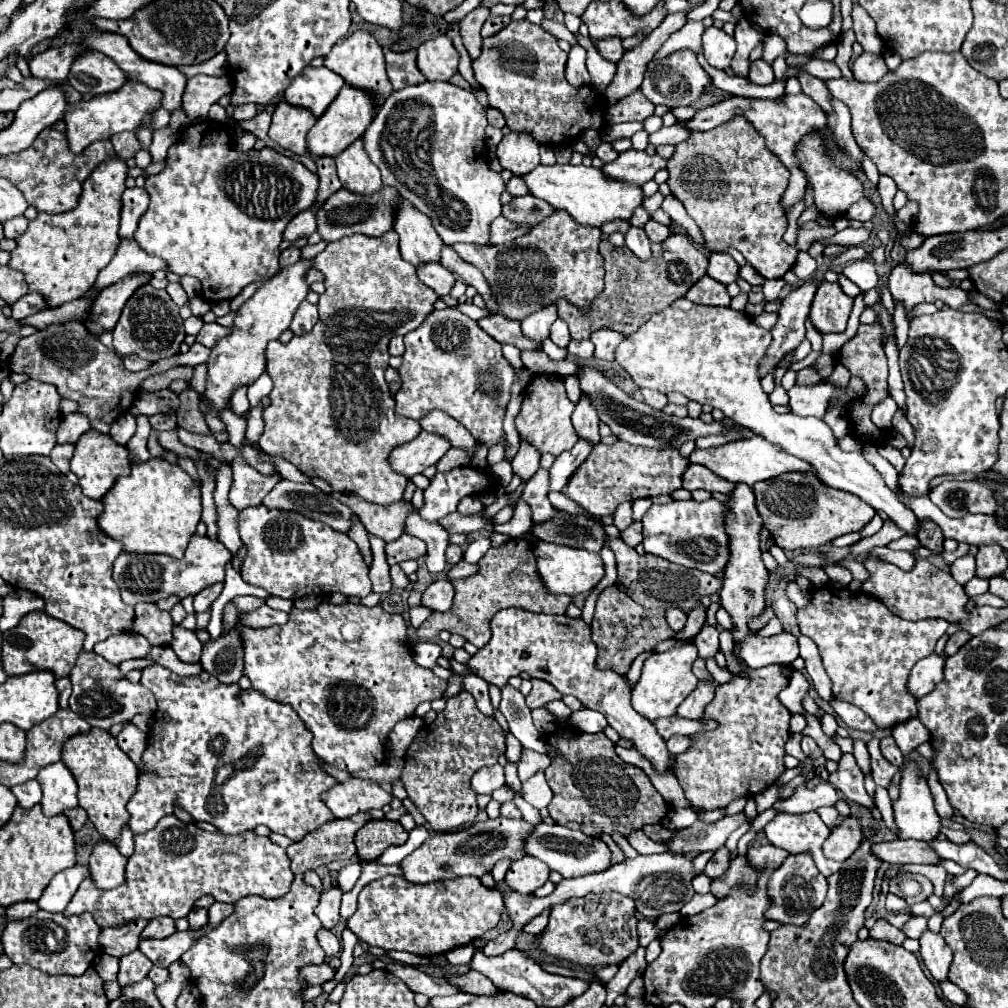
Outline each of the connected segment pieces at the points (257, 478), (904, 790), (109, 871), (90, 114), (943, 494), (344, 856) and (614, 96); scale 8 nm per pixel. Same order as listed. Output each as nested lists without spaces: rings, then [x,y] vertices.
[[[240,455],[232,461],[232,469],[234,469],[234,483],[228,501],[238,511],[260,505],[262,499],[274,489],[274,485],[282,481],[280,473],[262,475],[252,465],[248,465]]]
[[[908,761],[902,773],[900,797],[894,801],[894,823],[898,839],[932,841],[942,829],[928,783],[914,761]]]
[[[100,839],[90,855],[90,873],[98,887],[112,889],[120,883],[124,883],[124,867],[126,857],[118,851],[116,843]]]
[[[128,81],[118,93],[114,91],[112,95],[92,97],[90,101],[68,103],[62,117],[62,121],[66,123],[68,149],[72,153],[82,153],[94,141],[104,141],[110,139],[114,133],[130,131],[140,123],[140,119],[150,109],[158,109],[158,105],[160,105],[160,91],[152,91],[150,87],[144,87],[142,83],[134,83],[134,81]]]
[[[944,481],[938,487],[934,487],[928,493],[928,497],[948,517],[964,517],[968,513],[994,515],[998,511],[994,491],[978,481]]]
[[[364,811],[364,813],[356,813],[352,817],[346,817],[346,819],[334,819],[330,823],[324,823],[322,827],[318,827],[316,831],[308,833],[302,841],[296,841],[294,845],[290,845],[286,851],[288,851],[288,857],[292,861],[292,871],[300,871],[304,873],[306,869],[316,869],[320,865],[328,865],[332,861],[348,861],[356,855],[356,845],[354,845],[354,835],[360,827],[364,827],[368,821],[370,821],[370,813]]]
[[[690,11],[670,13],[664,19],[664,23],[656,31],[652,31],[640,45],[636,45],[634,49],[624,53],[624,57],[618,61],[618,73],[616,73],[614,81],[604,91],[604,95],[610,97],[612,103],[616,103],[620,97],[624,97],[624,95],[628,95],[628,93],[632,93],[640,87],[648,61],[654,57],[654,53],[664,45],[664,41],[674,31],[678,31],[686,25],[686,15],[688,13]]]

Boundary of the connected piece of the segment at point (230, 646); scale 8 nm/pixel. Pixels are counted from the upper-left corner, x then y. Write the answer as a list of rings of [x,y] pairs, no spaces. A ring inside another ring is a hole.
[[[232,629],[230,633],[220,635],[220,639],[204,643],[200,663],[204,671],[220,679],[220,683],[230,685],[230,683],[238,683],[238,679],[242,677],[244,671],[242,657],[244,657],[244,647],[240,647],[238,631]]]

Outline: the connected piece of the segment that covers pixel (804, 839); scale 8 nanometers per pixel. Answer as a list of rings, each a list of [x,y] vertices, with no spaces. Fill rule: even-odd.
[[[814,811],[802,815],[780,813],[764,827],[764,833],[774,847],[780,847],[790,855],[810,853],[816,861],[818,871],[826,877],[832,875],[832,871],[840,869],[840,863],[822,855],[822,843],[830,835],[830,829]]]

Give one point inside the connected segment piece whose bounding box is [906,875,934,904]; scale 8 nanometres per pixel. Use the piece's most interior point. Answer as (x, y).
(927, 889)

